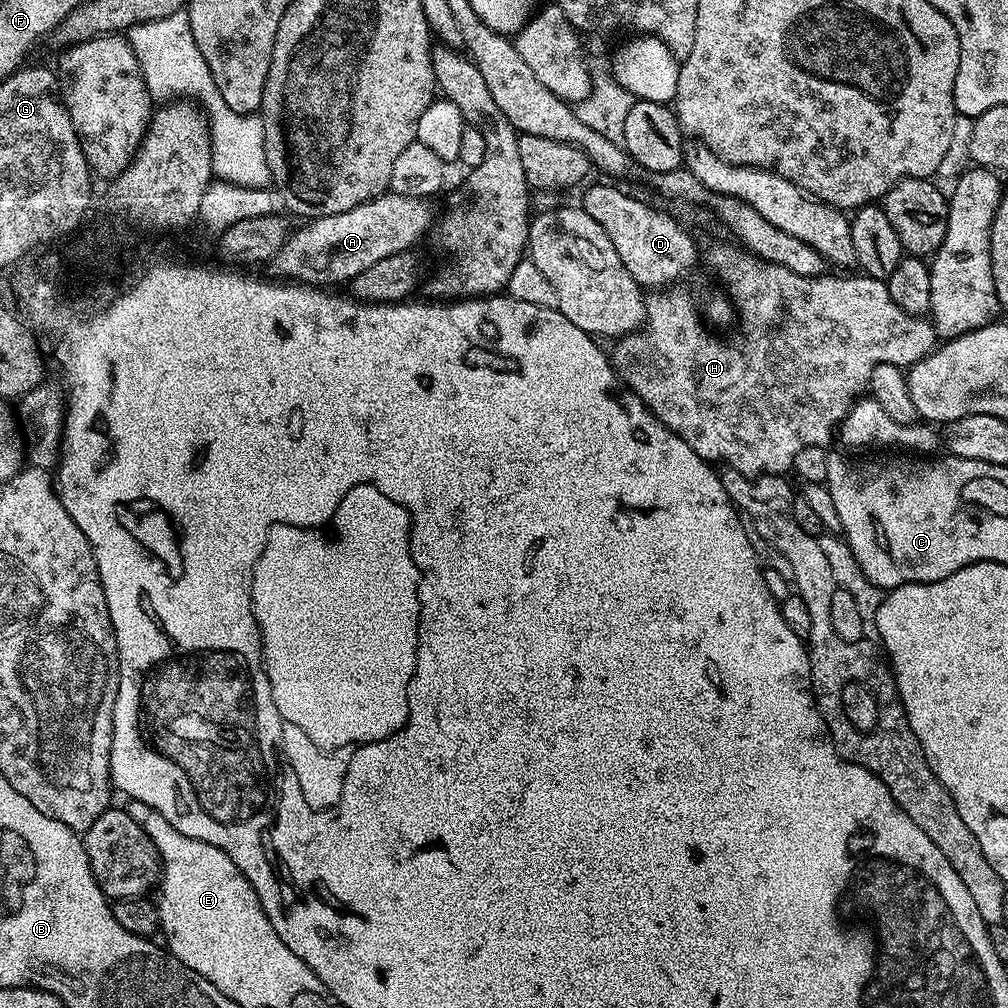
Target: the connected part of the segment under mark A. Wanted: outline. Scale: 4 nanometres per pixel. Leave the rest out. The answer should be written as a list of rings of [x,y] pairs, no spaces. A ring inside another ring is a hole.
[[[390,190],[383,196],[376,196],[370,202],[362,202],[362,206],[354,206],[354,210],[346,210],[342,214],[330,214],[309,219],[300,229],[289,231],[282,250],[270,261],[277,277],[288,282],[299,282],[313,286],[336,286],[332,284],[347,285],[362,270],[370,270],[374,262],[382,262],[390,254],[406,252],[417,247],[416,243],[428,232],[428,227],[433,227],[432,208],[427,199],[406,198],[394,194]]]

